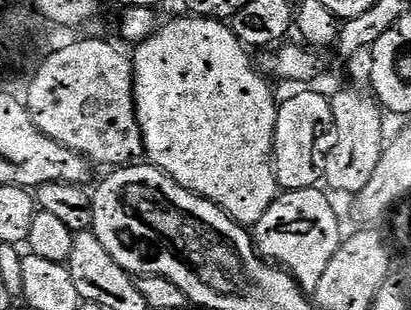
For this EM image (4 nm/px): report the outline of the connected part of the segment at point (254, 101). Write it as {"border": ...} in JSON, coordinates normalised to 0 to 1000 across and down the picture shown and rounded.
{"border":[[[457,58],[394,71],[363,126],[331,142],[333,168],[319,177],[319,342],[343,419],[348,500],[370,535],[414,565],[433,603],[511,642],[577,719],[613,726],[650,687],[679,626],[662,532],[676,335],[664,332],[647,245],[606,194],[608,168],[572,123],[564,84],[535,61]]]}

